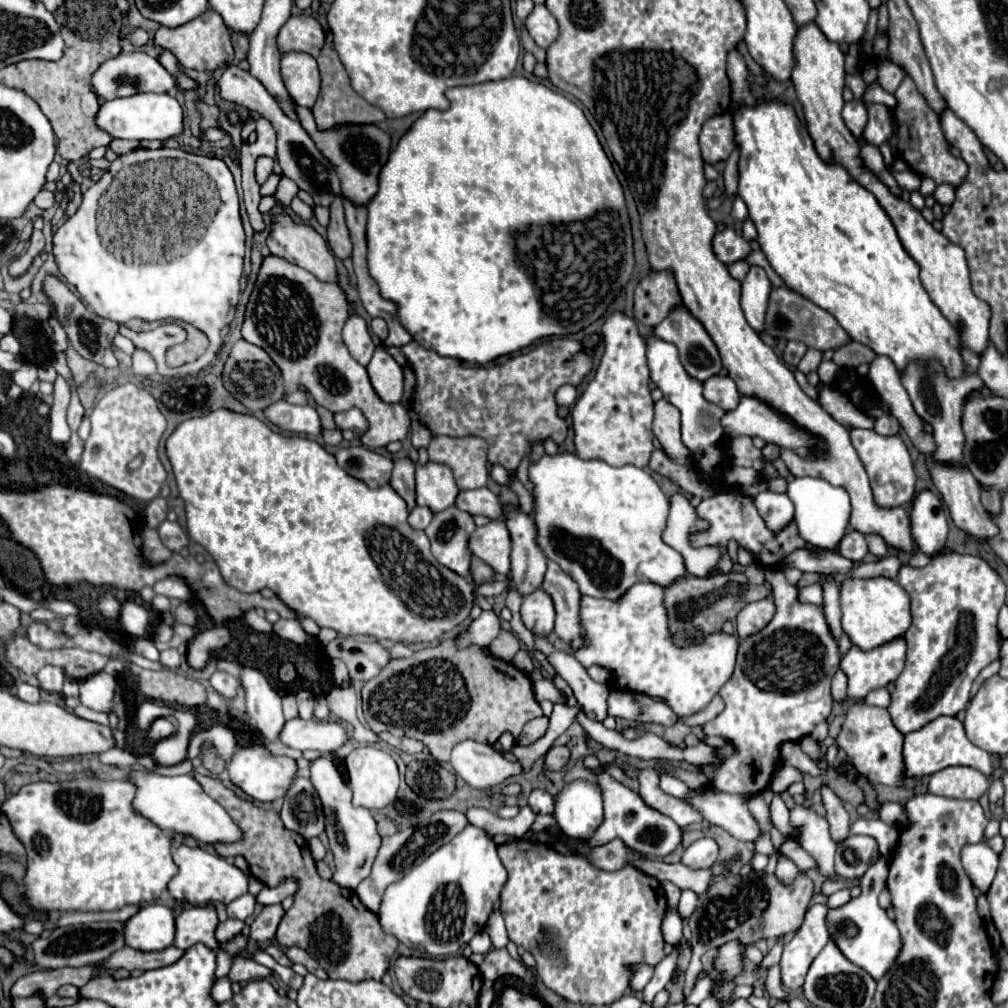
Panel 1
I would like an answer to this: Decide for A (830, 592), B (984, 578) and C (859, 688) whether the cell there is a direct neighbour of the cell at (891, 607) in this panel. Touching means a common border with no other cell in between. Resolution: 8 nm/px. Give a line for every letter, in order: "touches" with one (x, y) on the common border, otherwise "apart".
A: touches (840, 609)
B: touches (909, 604)
C: touches (876, 647)

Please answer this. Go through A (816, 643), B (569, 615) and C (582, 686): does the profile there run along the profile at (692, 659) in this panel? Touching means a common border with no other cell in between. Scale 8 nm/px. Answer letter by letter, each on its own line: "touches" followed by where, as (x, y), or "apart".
A: touches (733, 669)
B: touches (582, 627)
C: touches (578, 660)

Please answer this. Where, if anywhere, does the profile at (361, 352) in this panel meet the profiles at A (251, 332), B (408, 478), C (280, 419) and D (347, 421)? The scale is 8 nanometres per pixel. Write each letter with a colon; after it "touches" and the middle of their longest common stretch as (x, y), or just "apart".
A: touches (347, 347)
B: apart
C: apart
D: apart

